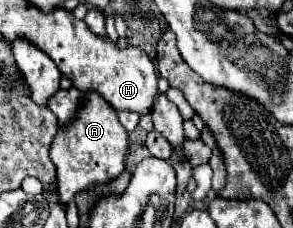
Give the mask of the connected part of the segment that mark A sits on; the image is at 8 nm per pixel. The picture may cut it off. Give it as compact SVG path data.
M83 95L83 107L71 123L61 125L51 141L51 161L57 169L57 191L59 199L69 203L75 193L83 191L93 183L107 183L125 169L125 155L129 151L129 135L117 119L117 111L99 95Z

